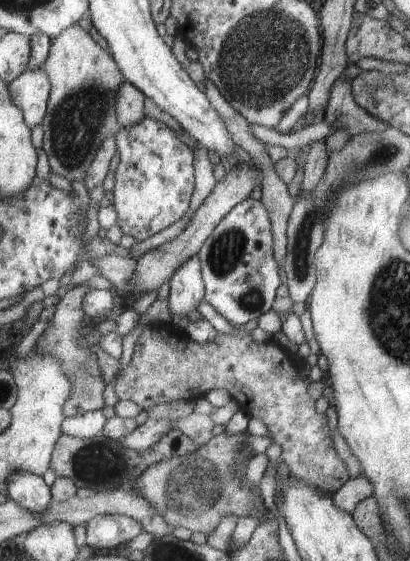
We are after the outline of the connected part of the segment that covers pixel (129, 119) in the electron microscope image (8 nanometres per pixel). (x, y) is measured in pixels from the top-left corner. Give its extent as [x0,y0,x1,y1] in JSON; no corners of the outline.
[116,81,146,128]

